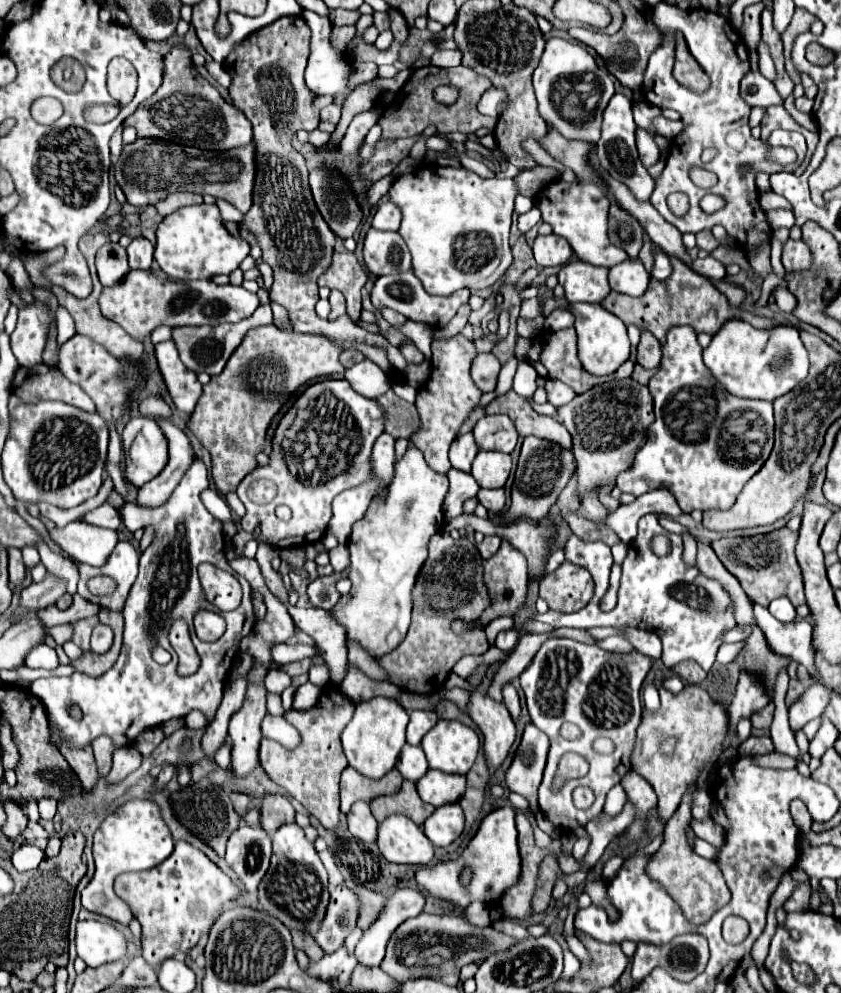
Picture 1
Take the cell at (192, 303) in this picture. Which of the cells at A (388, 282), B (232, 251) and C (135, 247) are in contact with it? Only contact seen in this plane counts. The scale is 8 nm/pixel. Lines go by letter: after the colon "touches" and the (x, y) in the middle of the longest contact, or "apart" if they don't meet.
A: apart
B: touches (191, 280)
C: touches (140, 269)

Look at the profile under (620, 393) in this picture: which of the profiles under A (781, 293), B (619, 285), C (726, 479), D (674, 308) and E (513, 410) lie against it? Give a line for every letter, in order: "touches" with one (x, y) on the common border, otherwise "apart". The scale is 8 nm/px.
A: apart
B: apart
C: touches (646, 434)
D: apart
E: touches (567, 430)

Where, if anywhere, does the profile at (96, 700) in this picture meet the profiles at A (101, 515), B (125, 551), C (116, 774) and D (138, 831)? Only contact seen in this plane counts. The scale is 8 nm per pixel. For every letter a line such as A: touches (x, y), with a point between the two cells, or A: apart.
A: touches (119, 516)
B: touches (129, 591)
C: touches (124, 746)
D: apart

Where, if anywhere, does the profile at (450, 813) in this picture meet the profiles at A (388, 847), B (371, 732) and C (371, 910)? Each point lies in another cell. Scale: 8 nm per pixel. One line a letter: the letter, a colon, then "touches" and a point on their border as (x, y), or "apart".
A: touches (427, 837)
B: apart
C: apart

